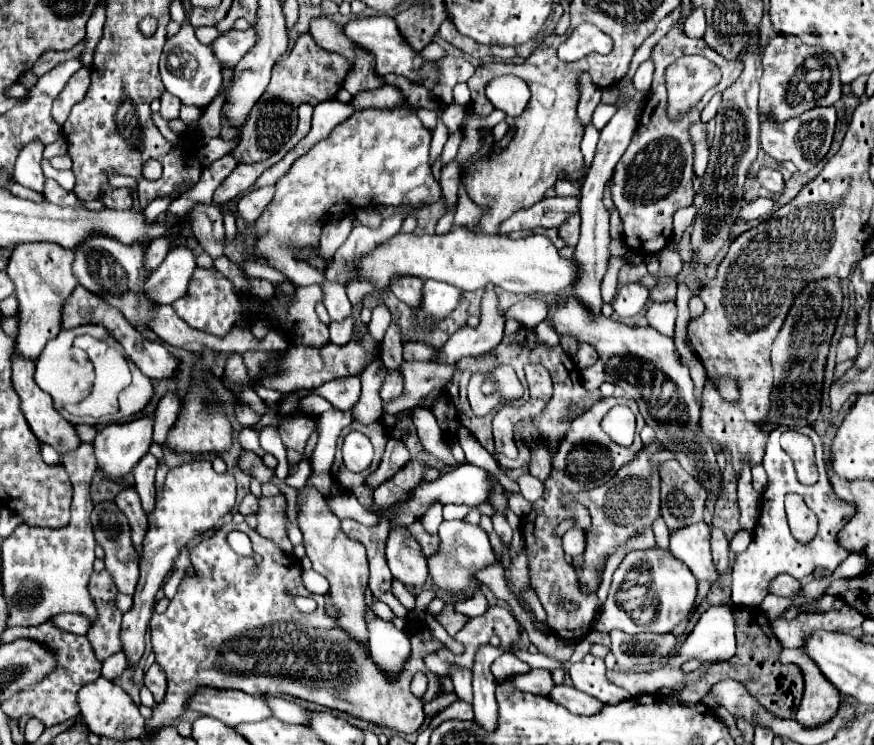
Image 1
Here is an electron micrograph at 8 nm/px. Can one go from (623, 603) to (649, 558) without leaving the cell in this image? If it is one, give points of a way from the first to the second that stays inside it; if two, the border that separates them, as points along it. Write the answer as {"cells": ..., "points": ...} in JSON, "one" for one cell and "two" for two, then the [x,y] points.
{"cells":"one","points":[[636,602],[654,591],[656,568]]}

